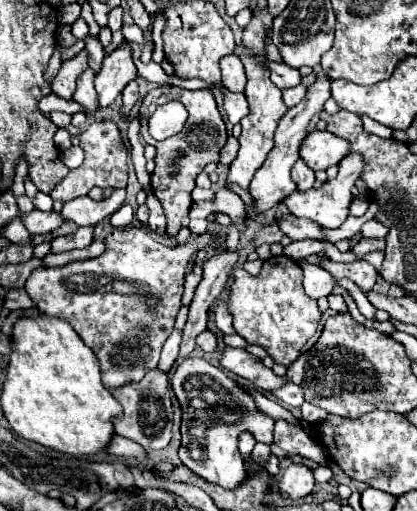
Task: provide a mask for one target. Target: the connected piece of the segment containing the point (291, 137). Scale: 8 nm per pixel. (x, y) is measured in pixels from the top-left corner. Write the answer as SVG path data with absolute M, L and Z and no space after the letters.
M320 65L314 67L314 73L316 73L316 81L308 87L306 97L298 105L294 105L292 109L288 109L288 113L280 119L278 129L276 129L276 145L274 145L272 153L268 155L268 159L264 161L264 165L256 171L256 175L254 175L252 183L250 183L250 195L254 197L256 207L258 207L260 213L272 209L282 199L286 199L290 193L296 191L296 183L290 177L290 169L296 163L296 159L300 159L300 145L302 145L302 141L308 135L308 123L310 123L310 119L316 113L320 113L322 107L324 107L324 103L332 97L332 91L330 91L332 79L328 77L328 73Z

